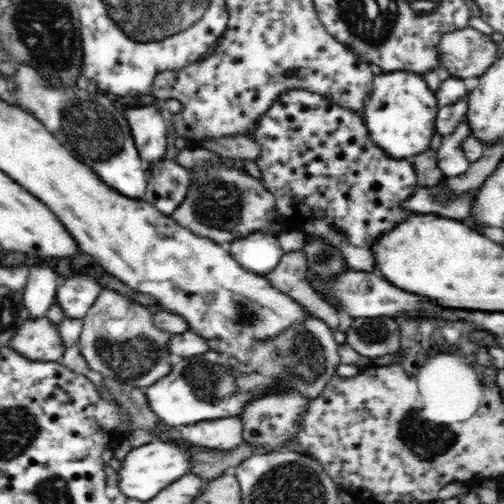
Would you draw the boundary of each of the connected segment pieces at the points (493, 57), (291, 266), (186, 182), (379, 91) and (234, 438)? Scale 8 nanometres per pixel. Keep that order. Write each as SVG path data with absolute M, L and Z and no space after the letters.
M469 26L445 35L438 47L447 76L460 79L478 78L500 57L498 43L490 35Z
M307 250L288 252L283 254L280 263L266 276L277 289L295 297L300 304L305 305L314 318L319 318L332 330L344 330L347 324L342 316L320 294L316 293L308 281L308 253Z
M162 159L152 164L143 200L164 215L172 215L182 205L192 182L190 170L175 161Z
M394 71L376 75L370 96L365 100L362 110L369 138L386 155L396 160L411 160L416 154L426 152L432 136L436 133L434 118L438 108L434 94L420 74Z
M228 417L201 420L196 424L180 425L175 428L179 439L186 440L194 446L224 452L234 450L245 442L240 430L240 420Z

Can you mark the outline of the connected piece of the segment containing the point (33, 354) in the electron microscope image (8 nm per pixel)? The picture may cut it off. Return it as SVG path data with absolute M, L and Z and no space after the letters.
M47 316L32 318L22 324L8 345L28 360L57 361L66 350L58 326Z

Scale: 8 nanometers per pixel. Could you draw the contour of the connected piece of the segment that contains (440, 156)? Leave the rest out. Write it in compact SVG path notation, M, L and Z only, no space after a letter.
M465 116L464 120L455 127L456 130L452 134L443 137L441 145L436 150L436 162L446 177L460 176L465 170L468 170L471 163L461 147L465 138L473 136Z

